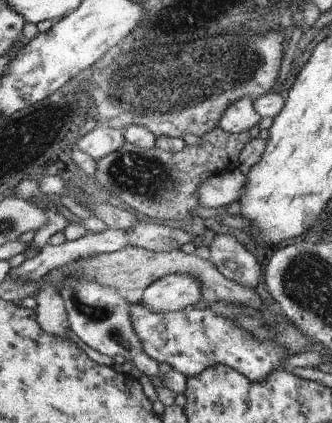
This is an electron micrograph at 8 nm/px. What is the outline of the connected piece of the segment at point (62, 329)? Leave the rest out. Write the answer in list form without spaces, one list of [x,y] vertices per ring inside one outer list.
[[[43,282],[41,290],[34,296],[35,320],[45,334],[53,336],[67,336],[70,328],[67,324],[67,314],[60,294],[53,284]]]

